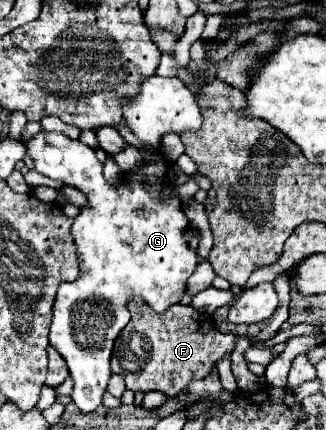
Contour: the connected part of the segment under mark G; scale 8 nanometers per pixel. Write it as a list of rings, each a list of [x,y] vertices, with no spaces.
[[[40,130],[34,138],[24,140],[24,146],[40,174],[64,180],[68,186],[78,188],[88,198],[88,208],[82,208],[80,216],[74,218],[74,224],[70,228],[76,246],[76,258],[80,264],[80,276],[74,282],[60,284],[50,326],[50,344],[62,354],[74,380],[70,398],[80,412],[88,414],[102,404],[102,396],[112,376],[112,346],[122,328],[130,322],[130,312],[126,308],[128,294],[140,294],[156,312],[168,310],[172,304],[178,304],[182,300],[186,282],[198,266],[198,254],[188,246],[184,238],[184,232],[188,230],[188,218],[182,212],[180,200],[176,196],[168,196],[168,184],[160,182],[164,180],[162,176],[168,176],[168,164],[158,150],[144,150],[144,166],[138,172],[124,174],[118,186],[110,186],[102,176],[102,166],[96,158],[96,152],[80,140],[70,140],[62,132]]]

